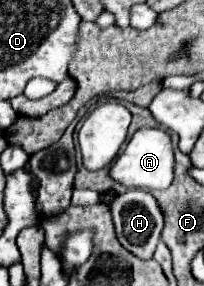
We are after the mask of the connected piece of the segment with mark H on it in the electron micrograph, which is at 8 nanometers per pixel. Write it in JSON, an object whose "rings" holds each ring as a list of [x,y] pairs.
{"rings":[[[128,190],[126,194],[120,194],[114,200],[110,200],[110,214],[112,214],[116,238],[120,240],[120,244],[138,258],[144,258],[144,260],[152,258],[154,248],[160,242],[160,232],[164,224],[162,214],[158,210],[158,202],[152,198],[152,194],[144,190]]]}

